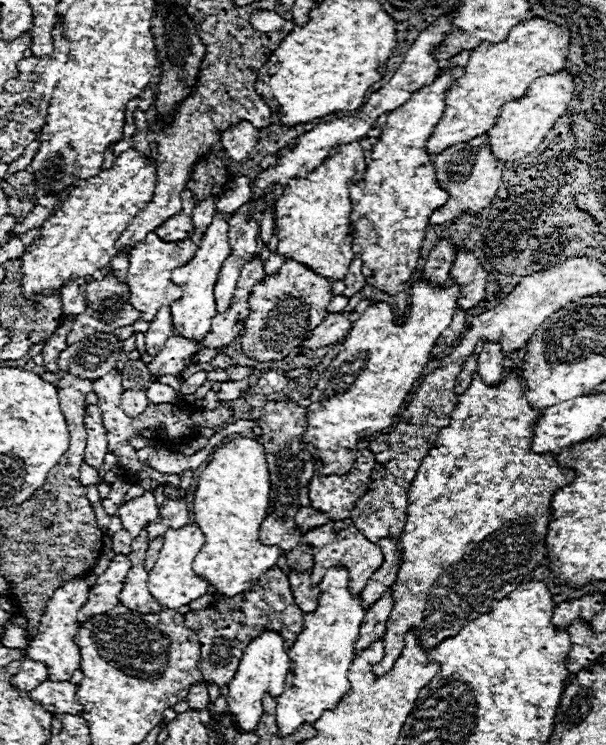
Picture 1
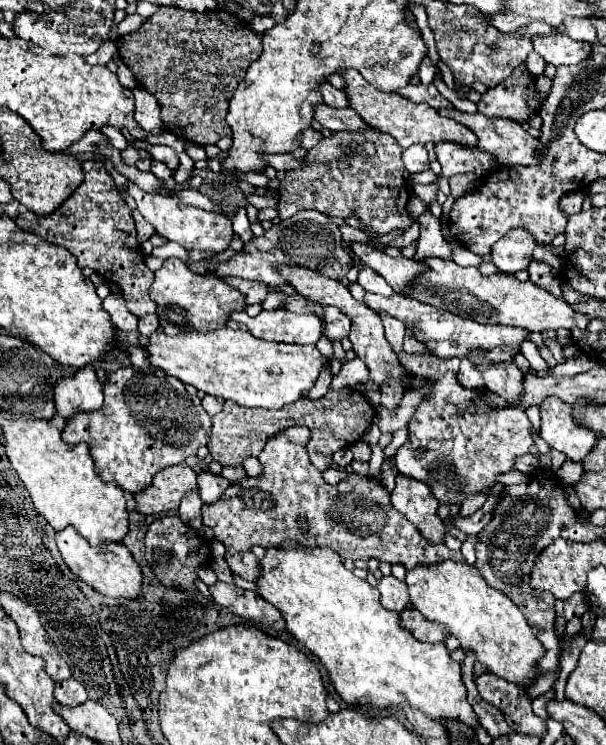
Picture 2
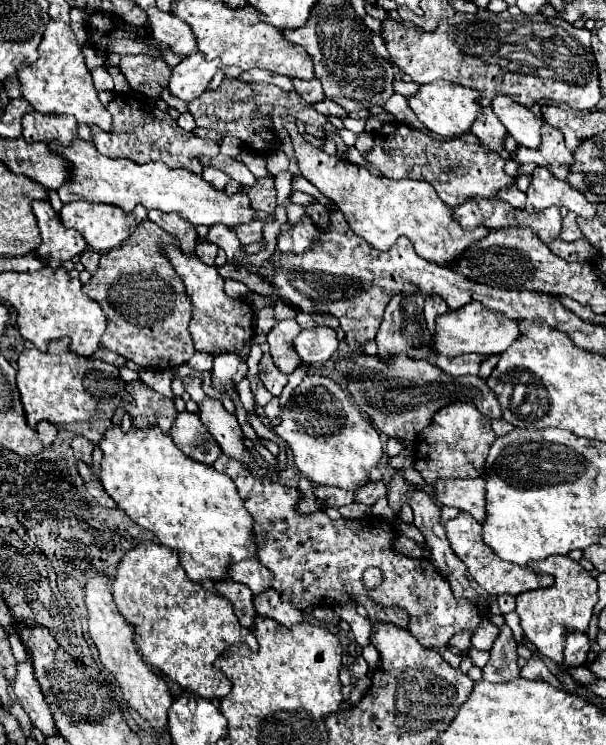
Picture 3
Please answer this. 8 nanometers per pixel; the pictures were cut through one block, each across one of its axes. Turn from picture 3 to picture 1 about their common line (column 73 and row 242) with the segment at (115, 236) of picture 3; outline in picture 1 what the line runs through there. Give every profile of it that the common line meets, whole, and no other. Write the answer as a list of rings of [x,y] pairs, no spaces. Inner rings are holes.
[[[216,214],[206,236],[202,238],[202,244],[194,258],[184,264],[182,268],[176,268],[172,272],[172,282],[182,288],[182,300],[176,300],[170,304],[170,314],[174,322],[174,334],[184,336],[190,340],[202,340],[210,330],[210,320],[216,316],[216,302],[214,302],[214,284],[218,278],[218,272],[222,268],[222,262],[230,256],[230,244],[228,244],[228,222],[222,214]]]

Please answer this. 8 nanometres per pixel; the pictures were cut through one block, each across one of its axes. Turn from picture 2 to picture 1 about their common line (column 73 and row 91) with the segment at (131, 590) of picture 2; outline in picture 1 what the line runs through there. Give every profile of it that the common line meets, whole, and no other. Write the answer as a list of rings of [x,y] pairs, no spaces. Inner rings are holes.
[[[558,72],[554,76],[546,76],[530,84],[530,90],[520,100],[504,104],[494,126],[486,132],[492,156],[502,162],[518,162],[520,158],[532,154],[544,140],[548,130],[554,126],[554,122],[566,112],[568,102],[572,98],[572,86],[572,76],[566,72]]]

